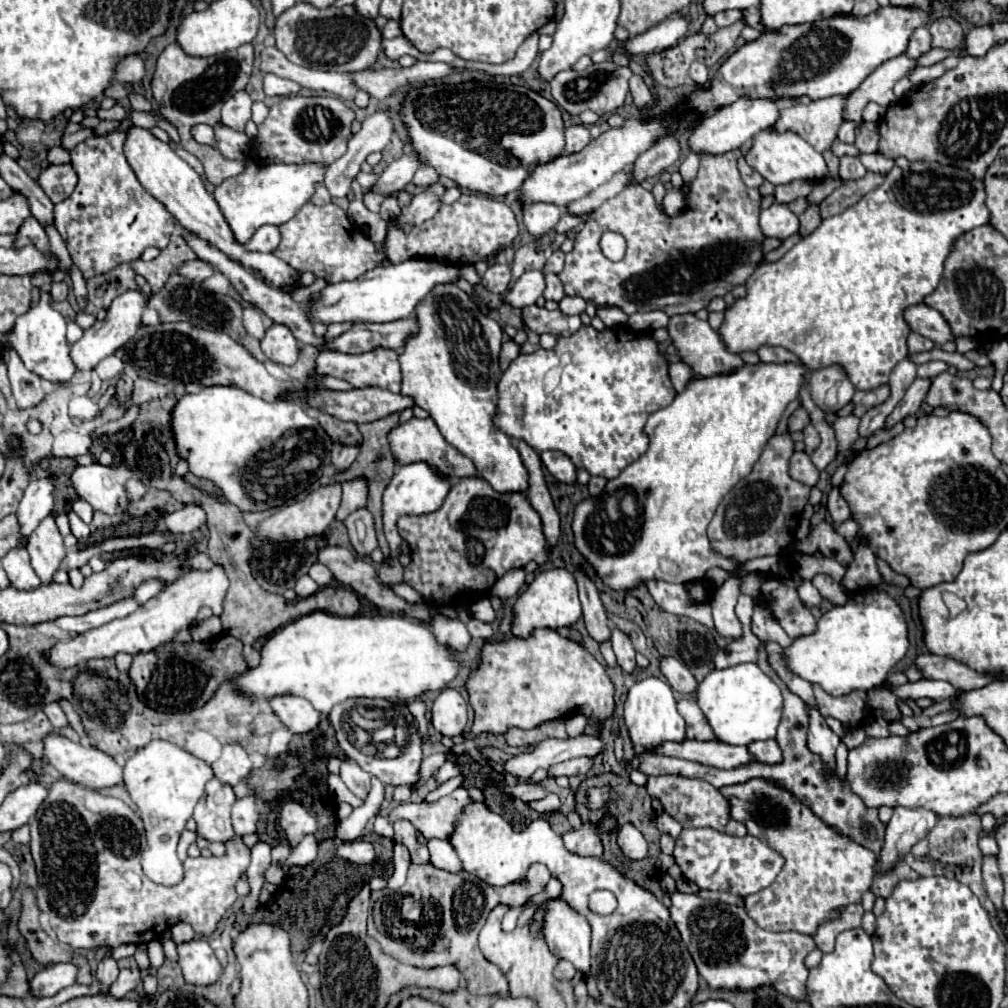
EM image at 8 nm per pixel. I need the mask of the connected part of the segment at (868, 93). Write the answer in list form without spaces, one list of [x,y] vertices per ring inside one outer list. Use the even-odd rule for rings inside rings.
[[[898,55],[884,65],[880,65],[872,75],[868,75],[858,89],[848,93],[844,103],[844,121],[860,121],[862,109],[874,101],[884,109],[890,109],[896,103],[896,95],[892,91],[894,83],[902,77],[908,77],[916,69],[916,59]]]

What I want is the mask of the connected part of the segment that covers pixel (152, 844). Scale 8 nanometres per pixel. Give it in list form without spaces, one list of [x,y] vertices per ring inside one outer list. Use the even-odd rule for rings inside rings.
[[[150,741],[128,759],[124,767],[124,785],[146,827],[148,843],[142,855],[142,869],[154,883],[176,885],[182,881],[184,869],[176,853],[178,839],[186,821],[192,817],[196,803],[204,795],[204,785],[212,777],[214,773],[208,763],[170,741]]]

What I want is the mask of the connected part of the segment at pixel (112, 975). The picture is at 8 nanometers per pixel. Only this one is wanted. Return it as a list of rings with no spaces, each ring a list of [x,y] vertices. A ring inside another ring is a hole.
[[[106,957],[104,961],[100,961],[98,969],[96,969],[96,989],[100,995],[108,995],[110,993],[110,985],[116,981],[118,977],[118,965],[112,957]]]

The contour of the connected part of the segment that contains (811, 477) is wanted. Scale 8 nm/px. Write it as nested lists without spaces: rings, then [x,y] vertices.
[[[796,451],[792,455],[792,459],[790,459],[790,477],[804,483],[804,485],[810,485],[810,487],[816,485],[818,469],[812,465],[810,457],[804,451]]]

